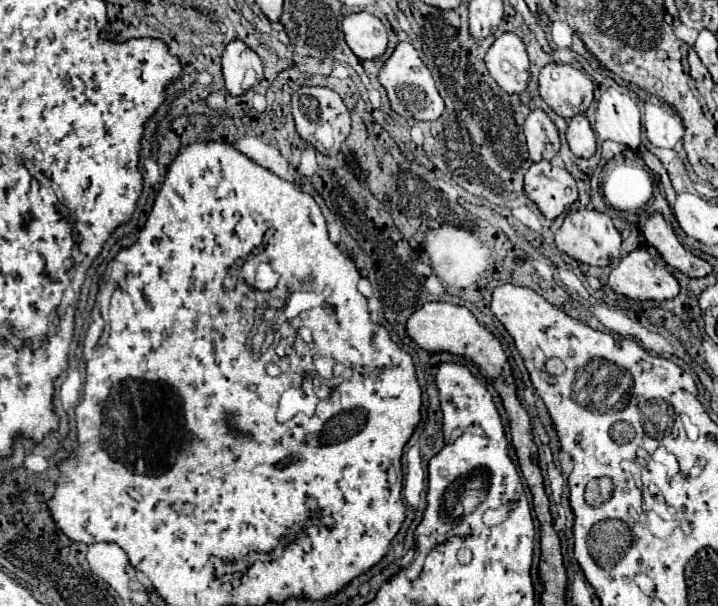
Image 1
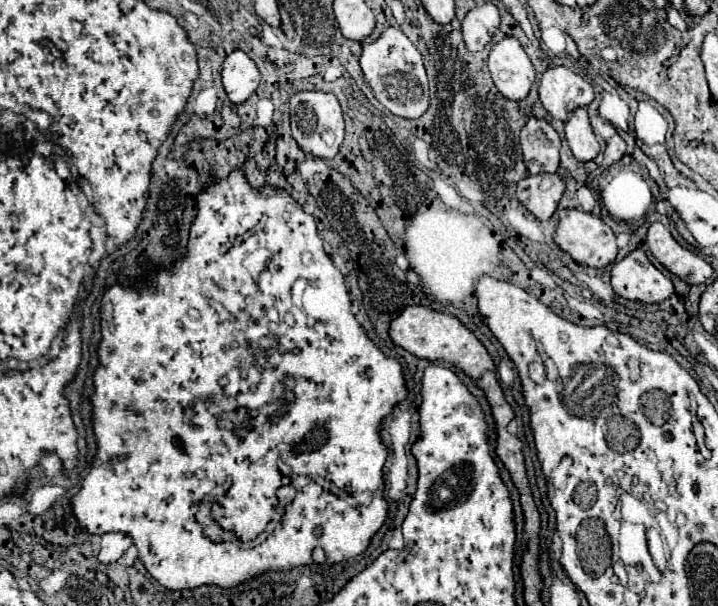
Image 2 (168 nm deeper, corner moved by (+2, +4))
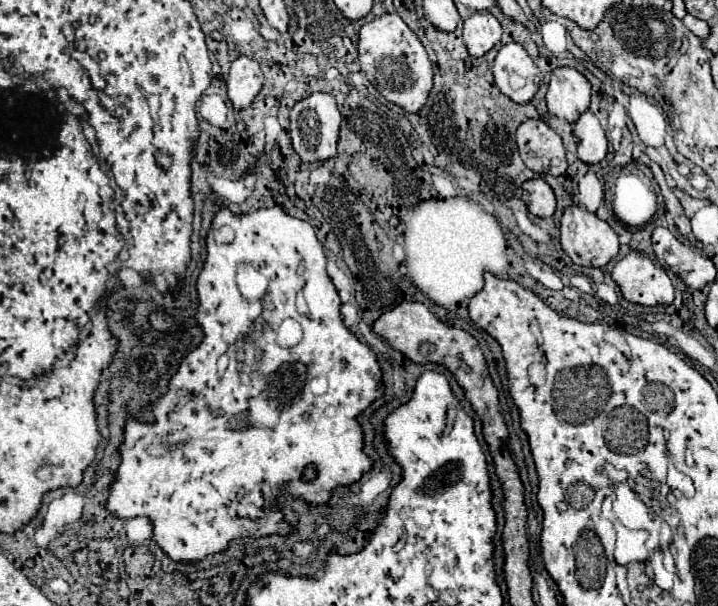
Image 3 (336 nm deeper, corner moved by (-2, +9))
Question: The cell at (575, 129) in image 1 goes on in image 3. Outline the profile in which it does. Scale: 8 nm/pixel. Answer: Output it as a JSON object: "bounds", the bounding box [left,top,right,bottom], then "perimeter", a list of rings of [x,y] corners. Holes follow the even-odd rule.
{"bounds":[573,111,607,165],"perimeter":[[[585,111],[573,125],[573,131],[579,139],[579,159],[587,165],[601,163],[607,155],[607,137],[599,125],[599,119],[591,111]]]}

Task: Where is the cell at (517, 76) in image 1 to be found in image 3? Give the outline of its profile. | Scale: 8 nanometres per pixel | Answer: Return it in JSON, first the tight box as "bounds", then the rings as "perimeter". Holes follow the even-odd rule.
{"bounds":[493,43,541,103],"perimeter":[[[507,43],[499,49],[493,63],[497,89],[515,103],[529,103],[541,85],[541,71],[519,43]]]}

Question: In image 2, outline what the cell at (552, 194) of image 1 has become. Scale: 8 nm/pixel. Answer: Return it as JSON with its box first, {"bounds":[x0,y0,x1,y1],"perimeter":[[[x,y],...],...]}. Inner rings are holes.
{"bounds":[517,174,565,220],"perimeter":[[[529,174],[517,184],[519,202],[539,220],[549,220],[565,192],[563,178],[555,174]]]}

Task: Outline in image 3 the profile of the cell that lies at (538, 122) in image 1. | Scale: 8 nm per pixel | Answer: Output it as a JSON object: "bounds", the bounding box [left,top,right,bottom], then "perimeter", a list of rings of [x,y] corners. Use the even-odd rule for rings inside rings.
{"bounds":[515,119,567,175],"perimeter":[[[527,119],[515,133],[523,163],[539,175],[563,175],[567,171],[565,147],[561,137],[543,121]]]}

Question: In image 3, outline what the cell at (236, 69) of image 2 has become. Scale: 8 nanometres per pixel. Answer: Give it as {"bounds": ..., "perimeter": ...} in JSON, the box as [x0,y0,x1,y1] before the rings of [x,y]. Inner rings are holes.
{"bounds":[227,57,263,111],"perimeter":[[[237,57],[231,65],[227,89],[235,111],[241,111],[253,103],[263,87],[263,73],[257,61],[249,57]]]}

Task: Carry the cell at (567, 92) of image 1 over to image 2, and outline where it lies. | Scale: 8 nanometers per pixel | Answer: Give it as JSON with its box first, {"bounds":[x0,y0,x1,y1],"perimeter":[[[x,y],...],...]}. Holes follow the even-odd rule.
{"bounds":[539,66,593,122],"perimeter":[[[551,66],[541,76],[539,100],[555,120],[567,122],[575,108],[591,104],[593,86],[565,66]]]}

